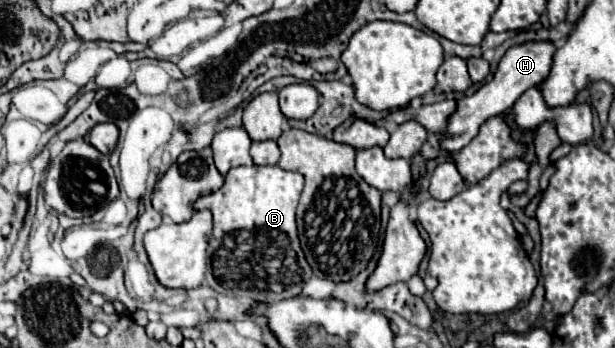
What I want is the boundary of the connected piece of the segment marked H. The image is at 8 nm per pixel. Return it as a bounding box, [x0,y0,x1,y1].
[442,41,556,151]

